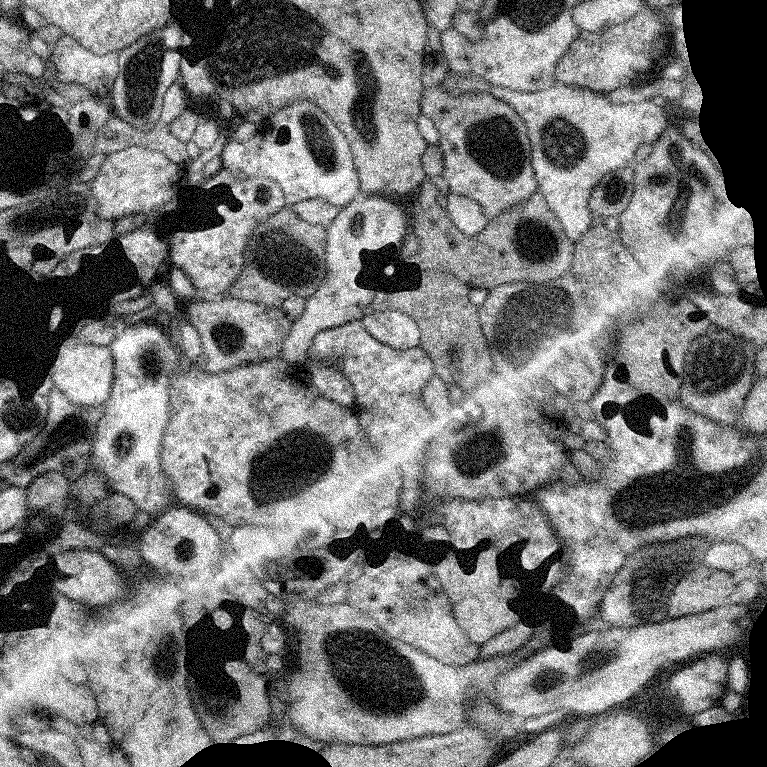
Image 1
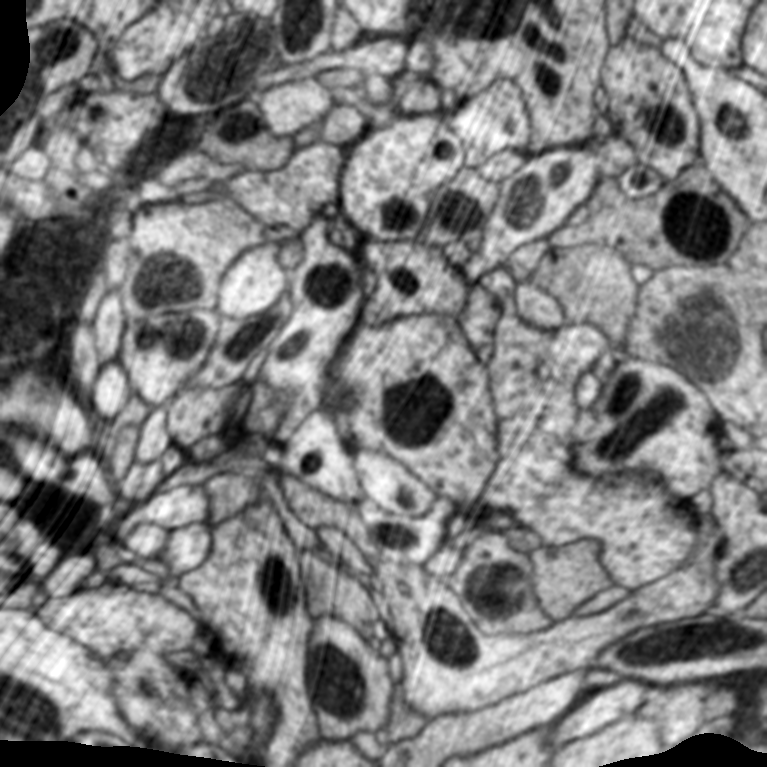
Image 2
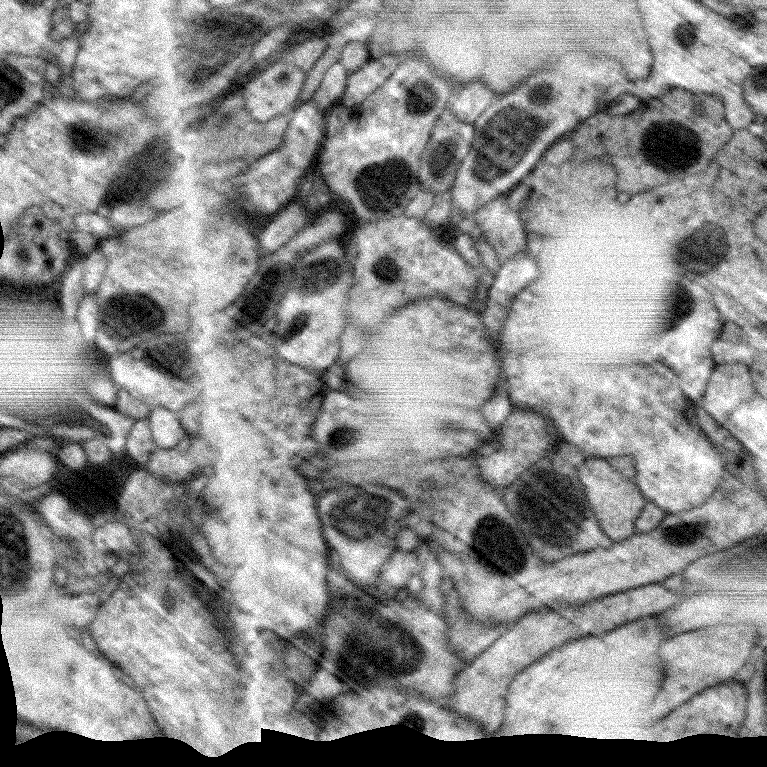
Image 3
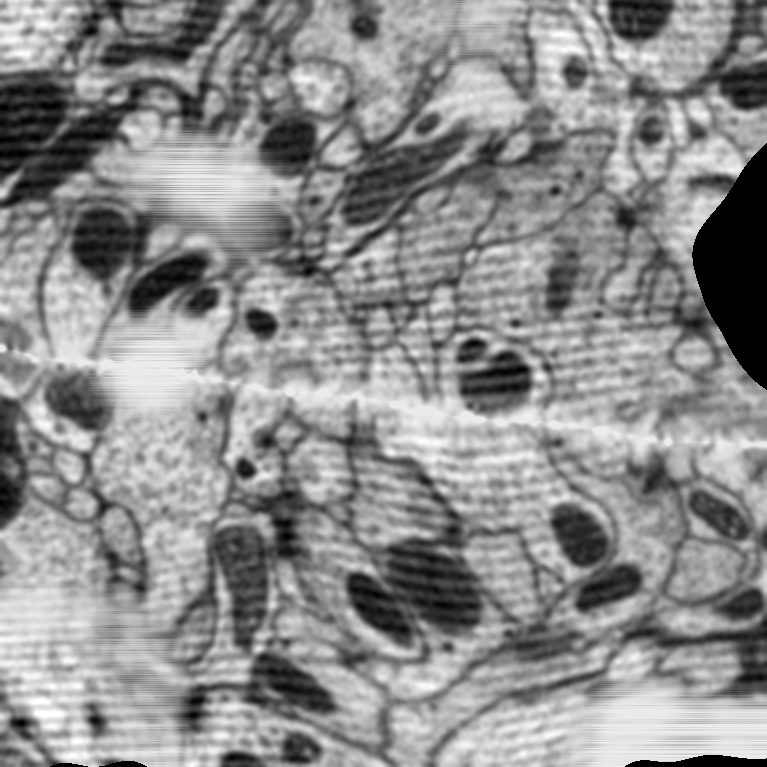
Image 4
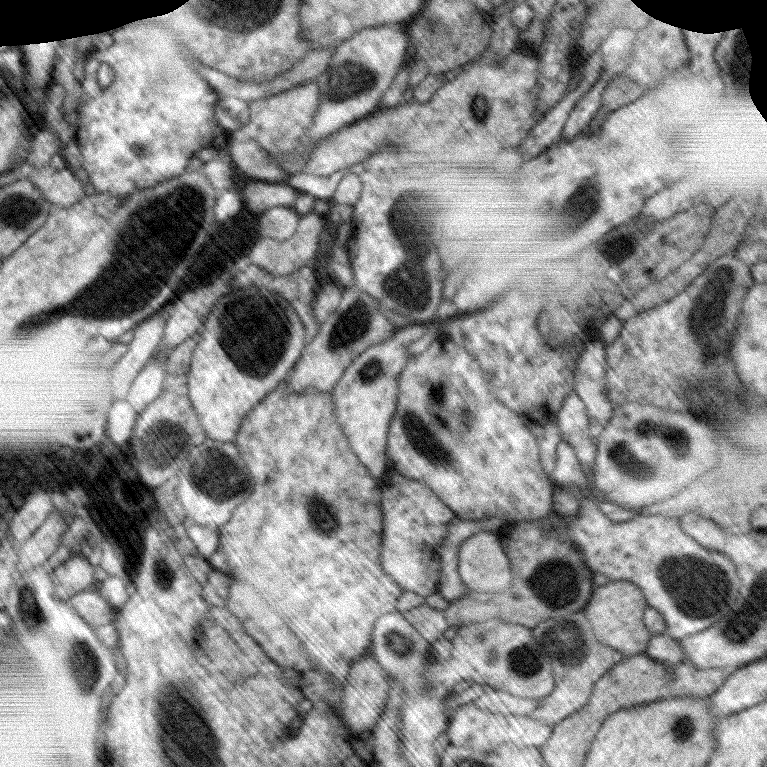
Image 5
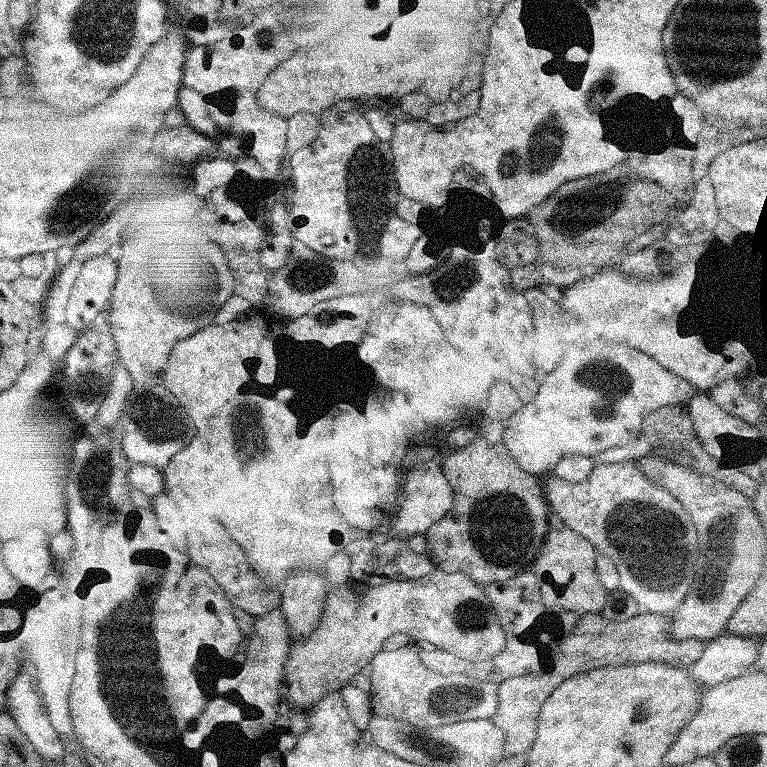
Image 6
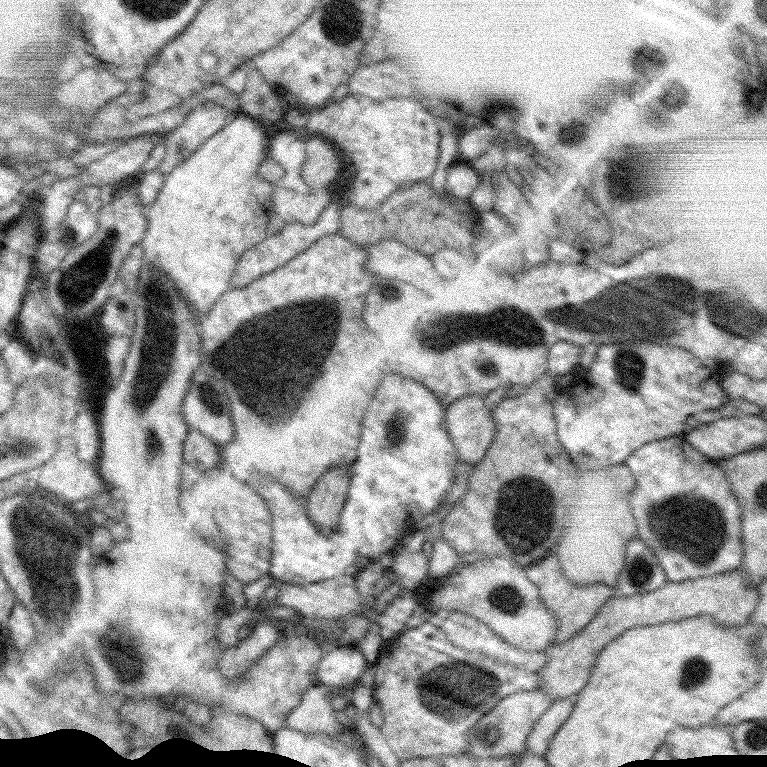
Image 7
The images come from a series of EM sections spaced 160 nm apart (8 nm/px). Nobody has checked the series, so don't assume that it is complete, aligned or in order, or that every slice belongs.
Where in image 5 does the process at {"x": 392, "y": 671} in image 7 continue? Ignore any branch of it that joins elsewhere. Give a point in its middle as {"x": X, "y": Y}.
{"x": 470, "y": 726}

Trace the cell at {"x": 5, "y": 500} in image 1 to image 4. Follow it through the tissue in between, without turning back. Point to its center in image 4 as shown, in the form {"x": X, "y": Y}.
{"x": 73, "y": 468}

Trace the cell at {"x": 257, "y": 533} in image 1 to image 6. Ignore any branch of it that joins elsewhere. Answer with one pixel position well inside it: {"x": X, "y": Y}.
{"x": 427, "y": 497}

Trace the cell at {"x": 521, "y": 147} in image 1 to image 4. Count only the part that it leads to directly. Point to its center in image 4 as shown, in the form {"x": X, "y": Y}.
{"x": 494, "y": 18}

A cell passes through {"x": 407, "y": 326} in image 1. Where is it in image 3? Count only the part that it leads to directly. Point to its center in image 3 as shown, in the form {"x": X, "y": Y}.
{"x": 512, "y": 277}

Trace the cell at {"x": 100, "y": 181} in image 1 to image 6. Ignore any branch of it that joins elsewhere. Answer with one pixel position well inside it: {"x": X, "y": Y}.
{"x": 210, "y": 174}

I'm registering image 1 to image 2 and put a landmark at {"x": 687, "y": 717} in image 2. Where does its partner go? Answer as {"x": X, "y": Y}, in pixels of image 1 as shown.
{"x": 636, "y": 731}

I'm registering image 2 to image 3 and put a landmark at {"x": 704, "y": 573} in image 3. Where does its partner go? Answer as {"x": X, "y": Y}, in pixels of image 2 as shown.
{"x": 654, "y": 647}

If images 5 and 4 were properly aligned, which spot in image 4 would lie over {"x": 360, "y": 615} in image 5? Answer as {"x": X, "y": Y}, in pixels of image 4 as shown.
{"x": 213, "y": 516}

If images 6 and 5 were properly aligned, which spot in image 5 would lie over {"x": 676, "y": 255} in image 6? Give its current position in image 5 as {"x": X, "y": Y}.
{"x": 730, "y": 272}

